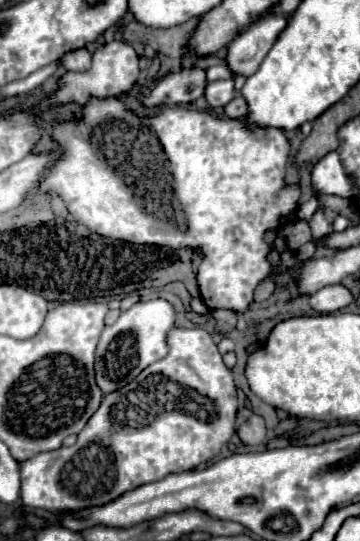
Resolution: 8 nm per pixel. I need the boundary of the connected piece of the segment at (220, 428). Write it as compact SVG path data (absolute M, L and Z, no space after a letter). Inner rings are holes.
M174 328L168 334L168 346L170 352L164 360L150 364L124 388L108 392L102 398L100 408L80 430L74 446L36 454L22 464L22 502L26 506L46 512L100 506L140 484L156 482L172 472L192 470L220 454L222 446L230 442L236 426L238 394L232 370L222 362L222 354L204 328ZM138 390L144 394L144 400L136 396Z

